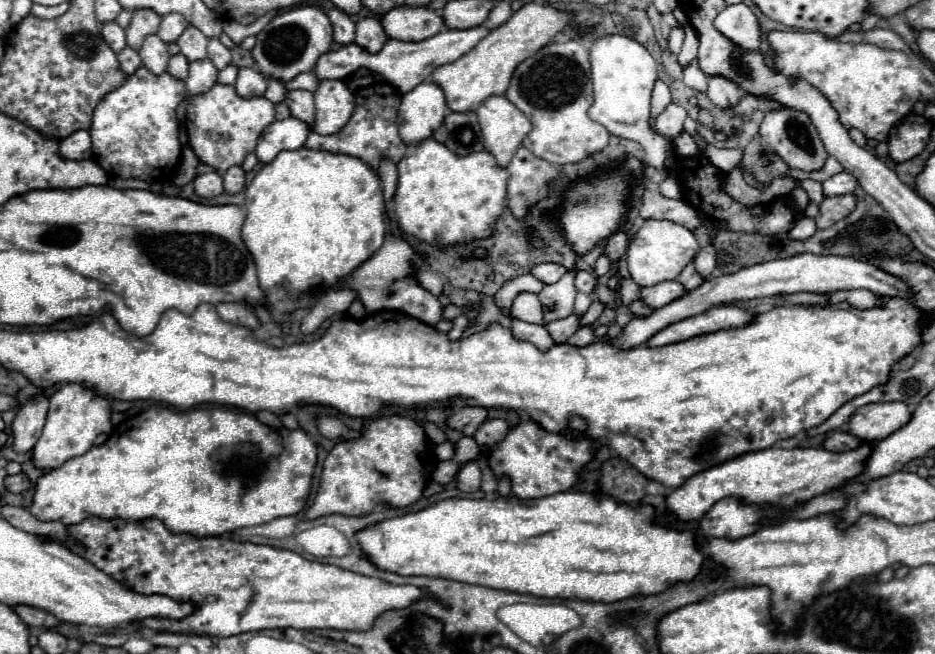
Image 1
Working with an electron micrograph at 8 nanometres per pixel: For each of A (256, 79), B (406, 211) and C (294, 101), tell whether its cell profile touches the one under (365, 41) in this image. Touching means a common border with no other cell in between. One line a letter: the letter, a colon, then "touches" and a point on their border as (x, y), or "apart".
A: apart
B: apart
C: apart

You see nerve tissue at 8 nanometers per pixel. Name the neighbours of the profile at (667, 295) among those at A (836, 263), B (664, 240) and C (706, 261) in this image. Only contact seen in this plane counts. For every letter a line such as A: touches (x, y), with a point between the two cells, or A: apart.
A: touches (670, 301)
B: touches (658, 283)
C: apart

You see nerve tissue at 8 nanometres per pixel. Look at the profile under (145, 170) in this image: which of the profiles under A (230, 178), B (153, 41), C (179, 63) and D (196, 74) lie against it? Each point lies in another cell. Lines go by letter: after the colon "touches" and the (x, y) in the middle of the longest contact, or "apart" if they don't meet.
A: apart
B: touches (152, 71)
C: touches (173, 75)
D: touches (185, 87)

